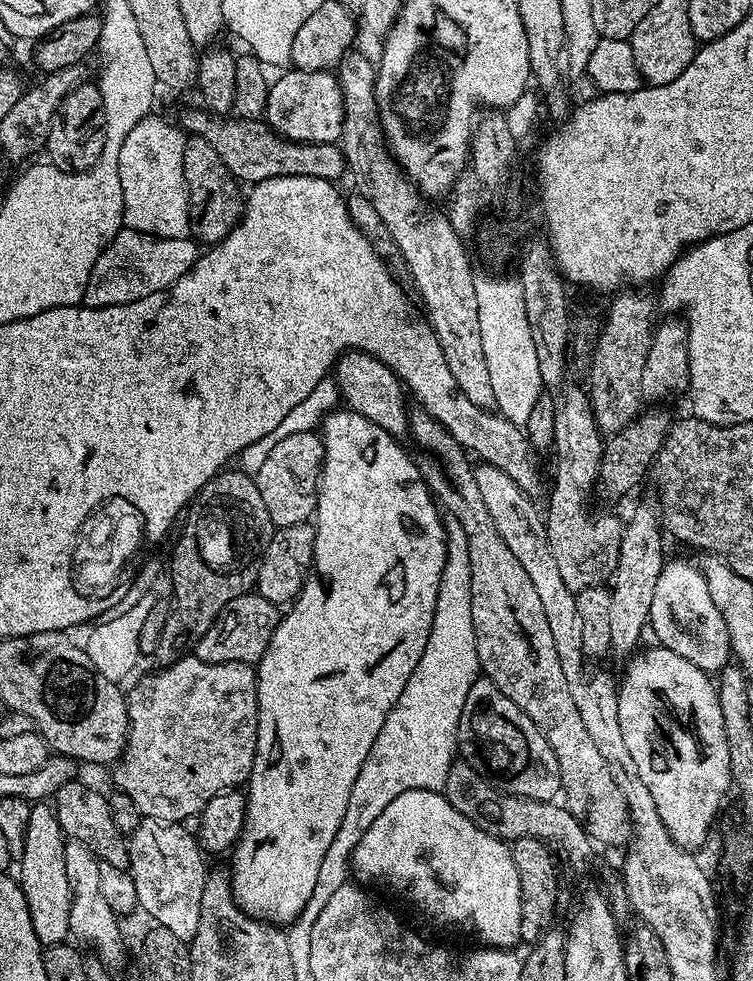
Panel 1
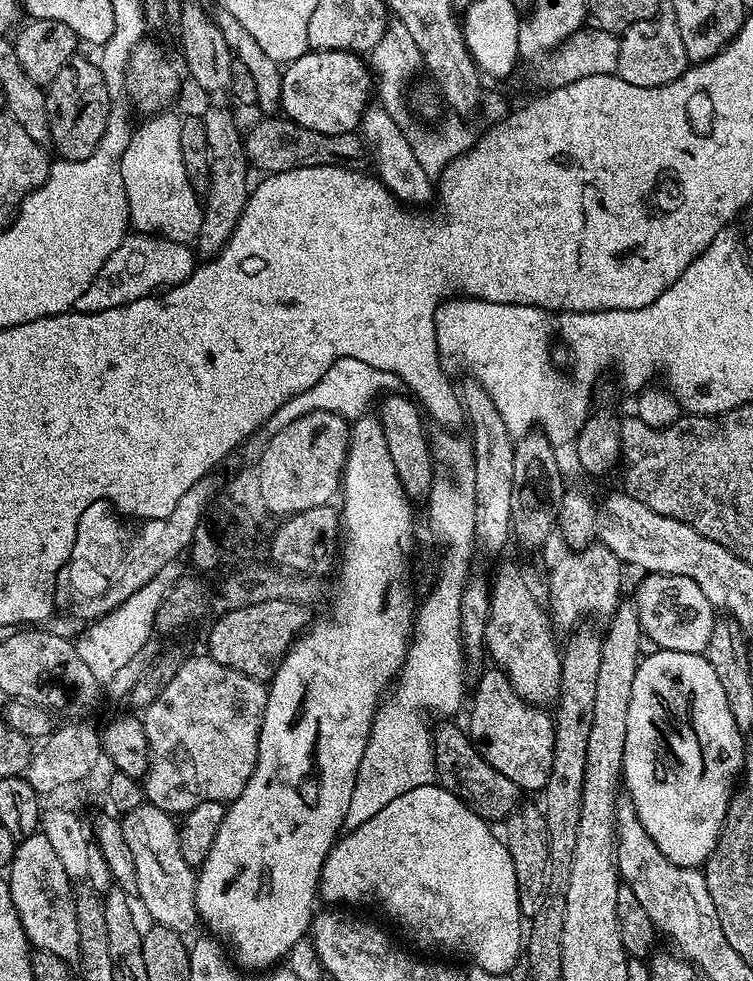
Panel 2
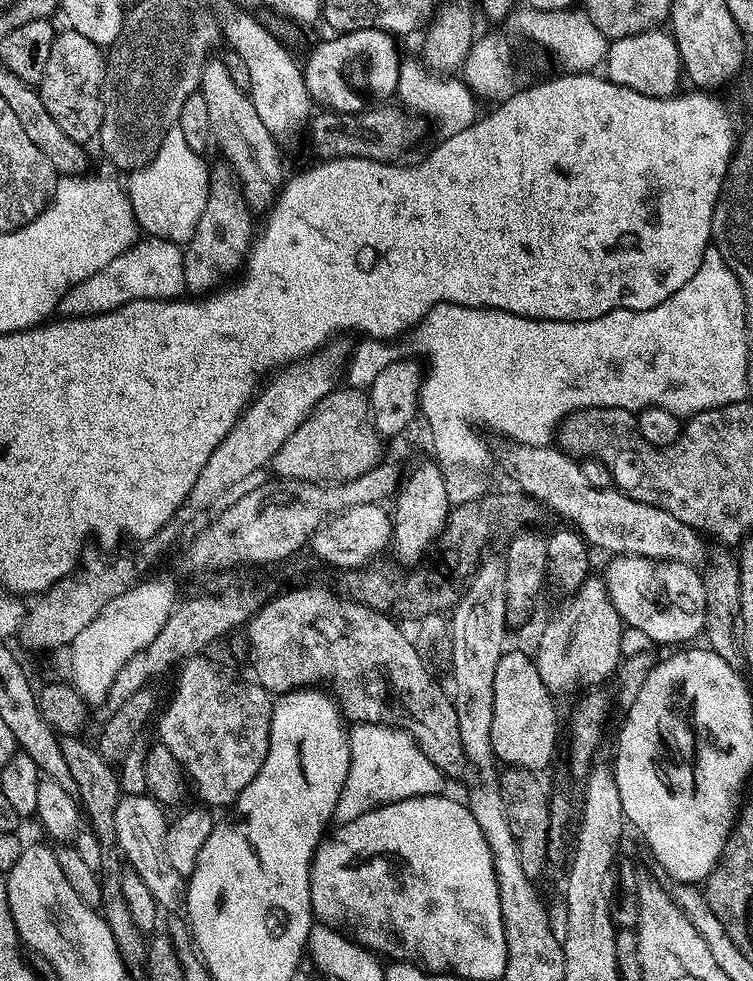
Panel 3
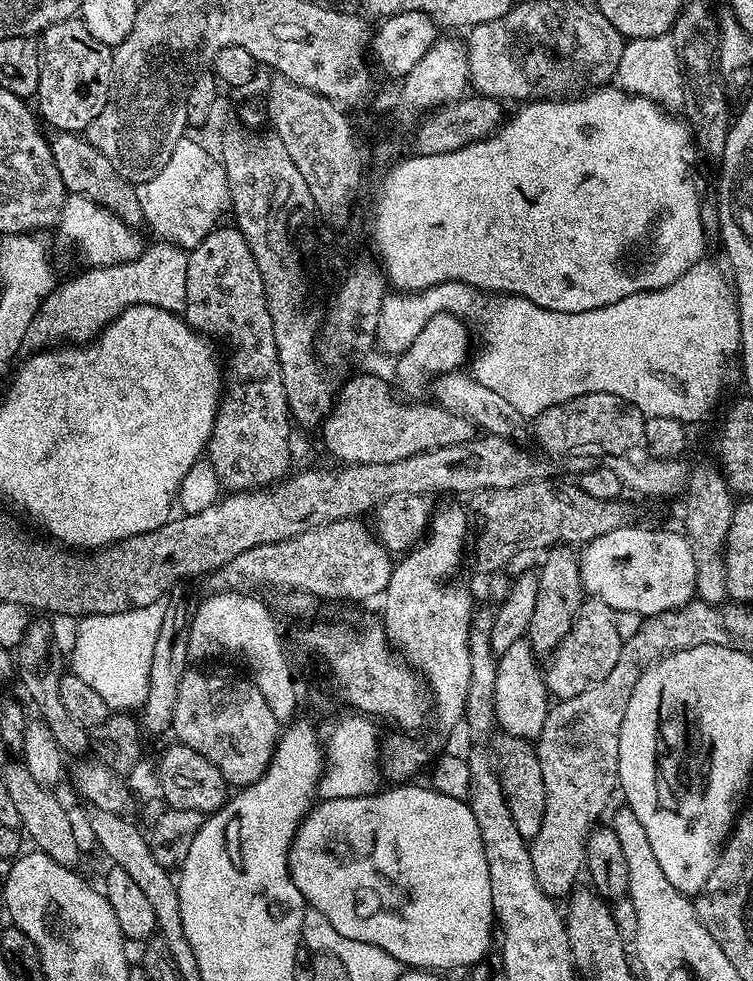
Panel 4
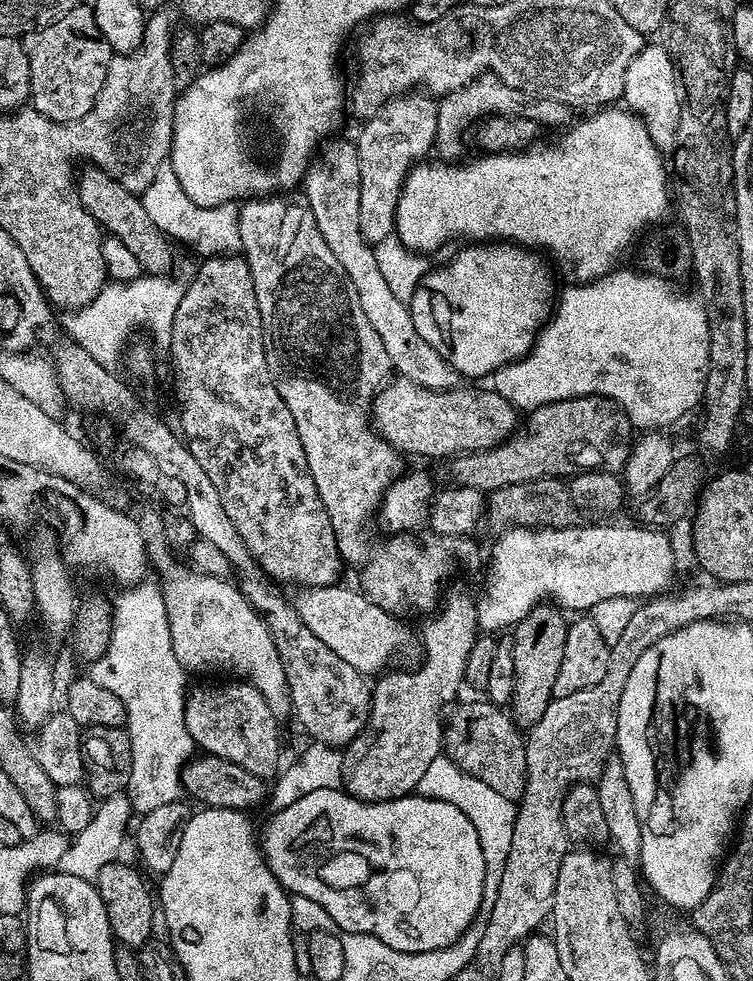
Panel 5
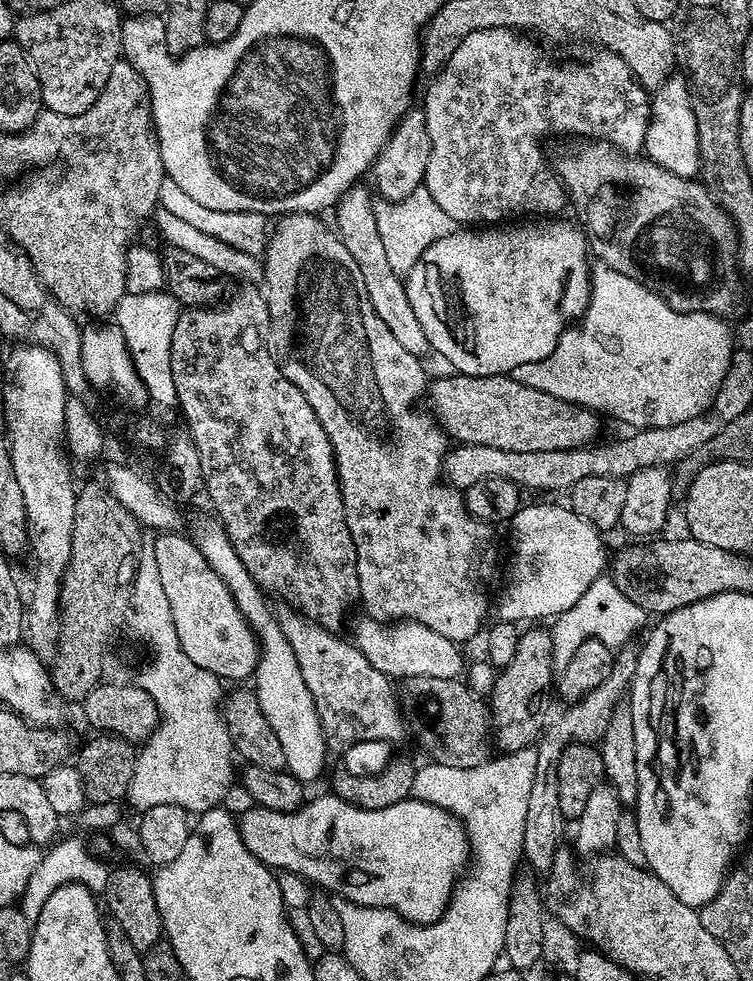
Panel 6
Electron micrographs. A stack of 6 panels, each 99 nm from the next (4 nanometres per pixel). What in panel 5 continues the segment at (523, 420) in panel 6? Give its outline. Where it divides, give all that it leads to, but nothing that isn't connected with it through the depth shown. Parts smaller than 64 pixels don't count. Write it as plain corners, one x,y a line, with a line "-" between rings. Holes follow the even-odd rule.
403,378
393,379
376,396
374,420
378,425
378,434
386,443
393,445
397,452
409,457
455,458
498,446
517,431
518,409
506,397
487,387
464,387
450,388
447,392
432,392

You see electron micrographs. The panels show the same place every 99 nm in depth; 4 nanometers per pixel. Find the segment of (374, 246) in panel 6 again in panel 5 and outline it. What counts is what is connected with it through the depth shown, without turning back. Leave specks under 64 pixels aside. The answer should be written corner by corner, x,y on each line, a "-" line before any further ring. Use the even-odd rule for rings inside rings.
351,139
335,140
327,145
329,148
325,150
324,157
322,152
304,175
303,199
318,222
318,230
322,230
322,238
326,238
326,246
334,250
346,274
354,282
358,290
358,302
362,302
362,310
366,318
370,318
370,326
374,326
378,338
382,338
382,346
386,346
386,354
390,354
393,369
403,379
432,392
447,392
448,389
457,387
462,377
442,358
442,354
438,354
438,350
434,350
426,342
426,338
422,338
422,334
418,334
409,305
394,296
389,283
383,278
378,268
377,253
373,245
365,243
362,228
359,226
362,189
357,145

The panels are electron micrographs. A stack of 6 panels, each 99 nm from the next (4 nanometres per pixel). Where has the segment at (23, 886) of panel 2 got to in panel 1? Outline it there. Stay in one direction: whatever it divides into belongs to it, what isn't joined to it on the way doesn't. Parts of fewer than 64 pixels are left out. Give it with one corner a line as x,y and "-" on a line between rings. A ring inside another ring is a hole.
33,803
30,810
30,826
26,826
22,858
18,861
18,883
24,891
26,906
30,910
30,922
34,922
34,934
38,934
40,943
44,946
57,945
67,941
70,936
68,927
72,895
70,882
66,882
65,839
55,811
47,803

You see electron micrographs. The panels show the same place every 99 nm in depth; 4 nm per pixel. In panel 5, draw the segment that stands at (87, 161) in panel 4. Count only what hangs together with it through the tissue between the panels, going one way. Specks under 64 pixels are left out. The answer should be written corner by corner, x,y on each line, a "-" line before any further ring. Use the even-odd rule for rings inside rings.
84,166
79,169
78,187
81,204
115,239
122,242
122,246
126,246
126,250
130,250
130,254
134,254
134,258
138,258
141,269
147,275
167,276
173,271
173,241
162,230
158,230
158,226
154,226
150,214
146,214
143,199
137,193
126,190
122,182
118,182
113,176
95,166

